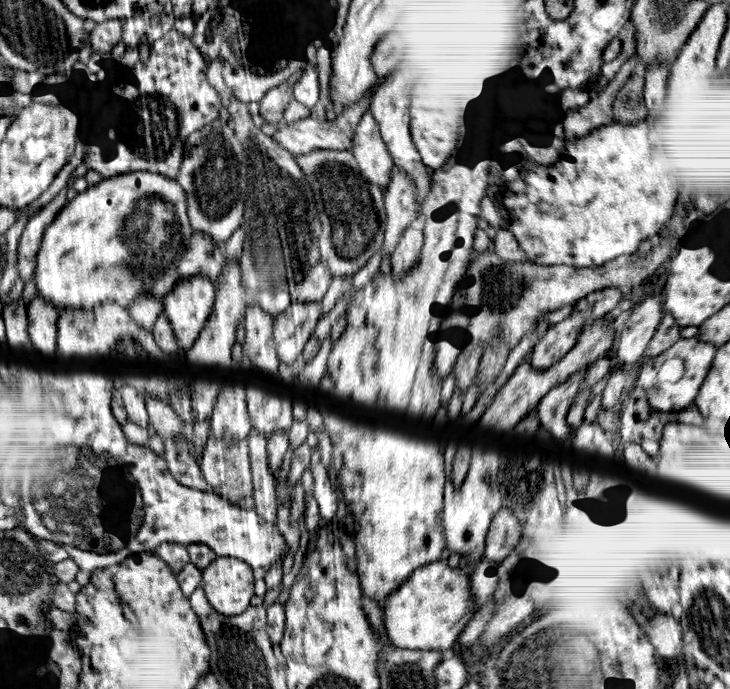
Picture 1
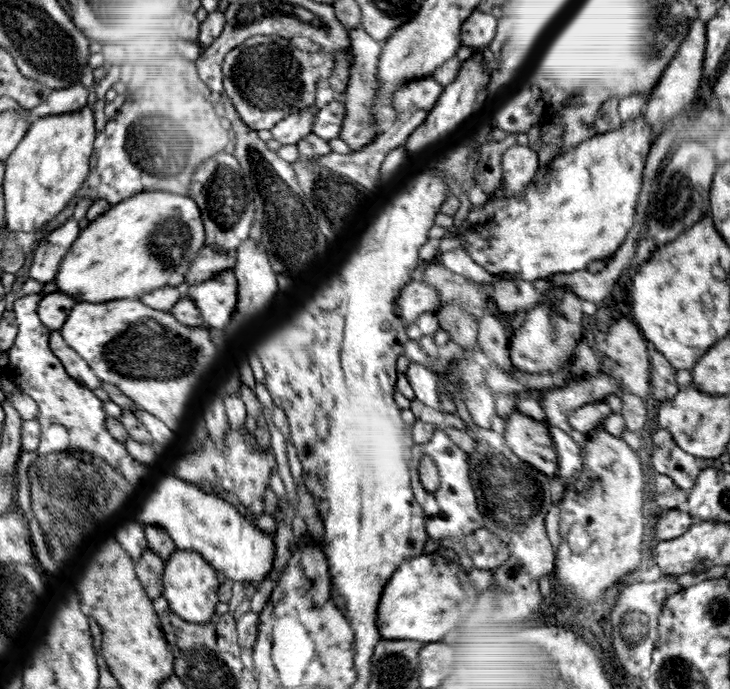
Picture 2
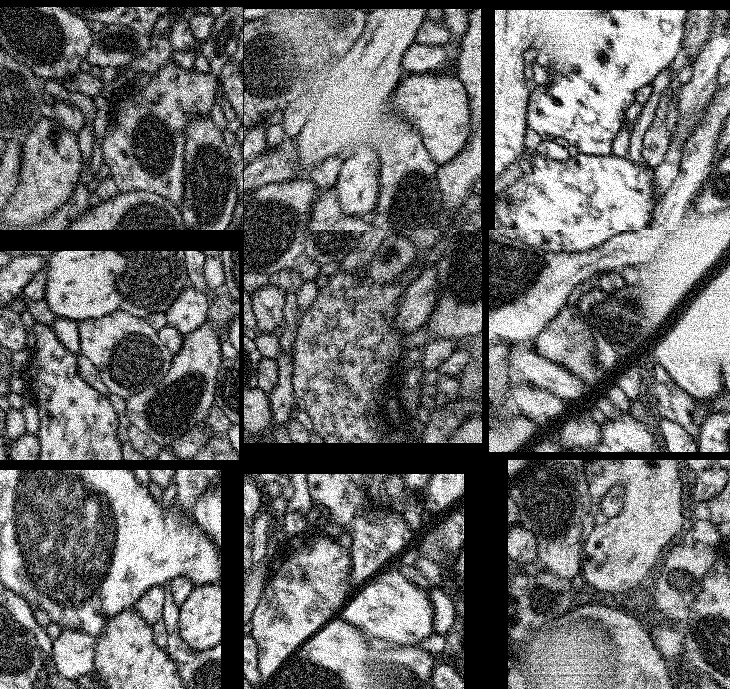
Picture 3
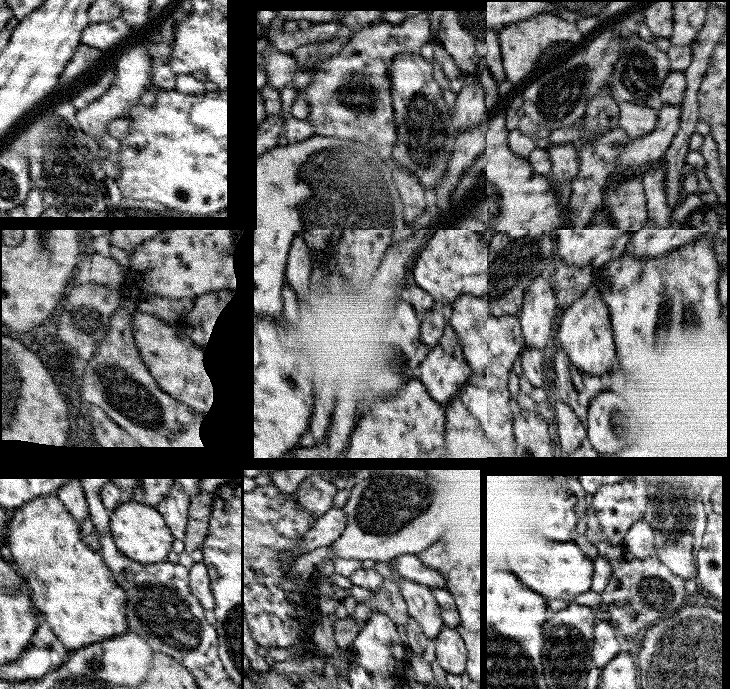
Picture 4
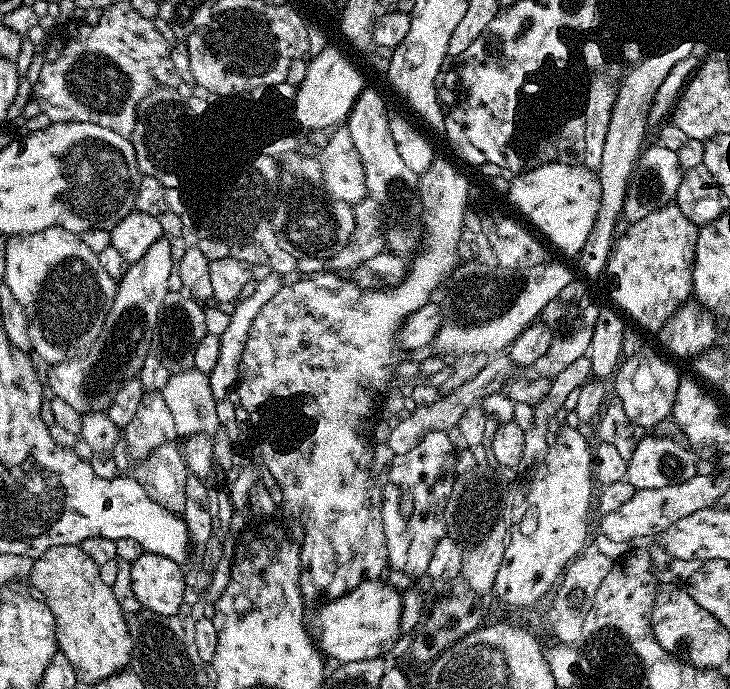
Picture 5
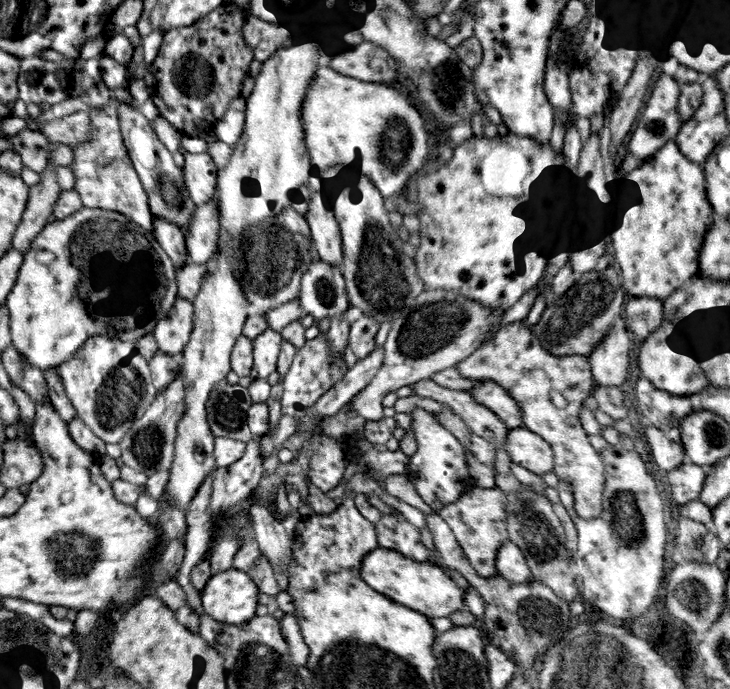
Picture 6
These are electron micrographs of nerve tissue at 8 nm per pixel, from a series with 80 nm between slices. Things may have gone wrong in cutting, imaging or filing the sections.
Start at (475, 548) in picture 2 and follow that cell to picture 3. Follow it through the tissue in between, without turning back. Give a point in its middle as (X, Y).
(518, 545)

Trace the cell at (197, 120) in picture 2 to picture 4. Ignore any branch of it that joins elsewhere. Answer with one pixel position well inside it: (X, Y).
(350, 101)

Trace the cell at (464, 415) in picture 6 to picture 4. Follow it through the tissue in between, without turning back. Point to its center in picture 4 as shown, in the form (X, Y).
(422, 606)

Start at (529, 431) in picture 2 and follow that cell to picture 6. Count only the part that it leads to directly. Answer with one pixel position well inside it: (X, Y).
(528, 451)

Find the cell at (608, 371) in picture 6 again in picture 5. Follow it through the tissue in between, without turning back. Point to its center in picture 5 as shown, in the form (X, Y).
(607, 334)

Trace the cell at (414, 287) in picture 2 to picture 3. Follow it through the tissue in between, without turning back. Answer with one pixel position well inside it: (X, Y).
(419, 302)

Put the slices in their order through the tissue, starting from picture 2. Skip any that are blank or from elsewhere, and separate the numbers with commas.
2, 1, 5, 3, 4, 6

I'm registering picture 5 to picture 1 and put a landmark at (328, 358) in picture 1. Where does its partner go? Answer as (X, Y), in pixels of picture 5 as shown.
(268, 298)

